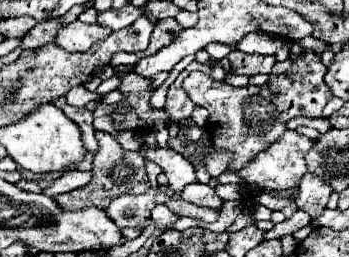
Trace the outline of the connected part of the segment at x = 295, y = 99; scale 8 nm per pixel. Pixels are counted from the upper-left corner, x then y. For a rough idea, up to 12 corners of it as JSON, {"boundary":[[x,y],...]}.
{"boundary":[[303,48],[285,74],[233,88],[191,72],[207,132],[239,172],[295,116],[333,98],[325,66]]}

